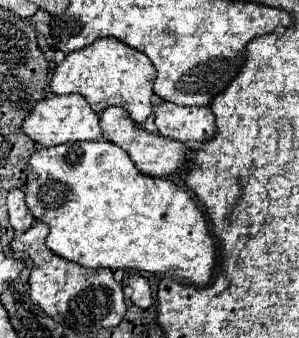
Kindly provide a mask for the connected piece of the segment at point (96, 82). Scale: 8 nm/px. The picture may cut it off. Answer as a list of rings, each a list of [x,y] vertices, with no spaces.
[[[96,39],[94,45],[86,45],[84,49],[72,51],[64,57],[60,65],[56,65],[50,81],[50,89],[56,95],[80,93],[92,105],[96,113],[102,113],[110,105],[120,105],[128,109],[130,117],[142,125],[150,109],[150,97],[154,85],[154,65],[140,51],[130,49],[128,45],[116,39]]]

